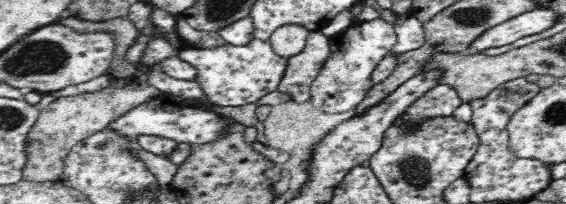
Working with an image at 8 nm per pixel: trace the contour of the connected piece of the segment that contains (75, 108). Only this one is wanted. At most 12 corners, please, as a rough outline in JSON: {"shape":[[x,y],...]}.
{"shape":[[128,17],[59,19],[111,32],[111,86],[40,108],[23,180],[57,182],[71,148],[162,91],[126,63],[140,35]]}

